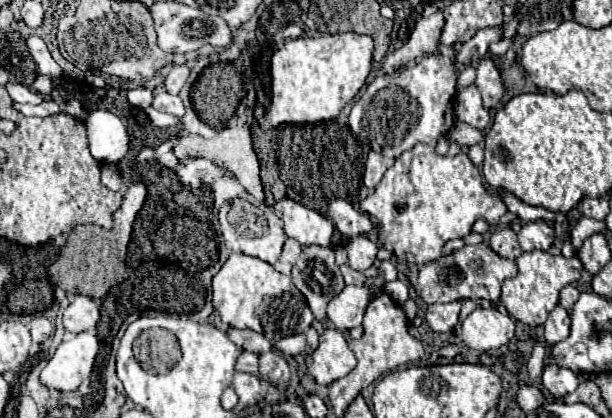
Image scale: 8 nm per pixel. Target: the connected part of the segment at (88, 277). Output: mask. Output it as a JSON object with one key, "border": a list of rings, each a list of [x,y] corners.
{"border":[[[135,182],[129,186],[121,208],[113,214],[113,228],[105,230],[103,226],[95,224],[79,224],[71,230],[67,244],[61,248],[59,258],[49,266],[51,282],[57,286],[65,286],[75,294],[95,296],[95,300],[103,298],[111,286],[124,281],[126,273],[127,244],[131,240],[133,222],[145,202],[147,186],[143,182]]]}

